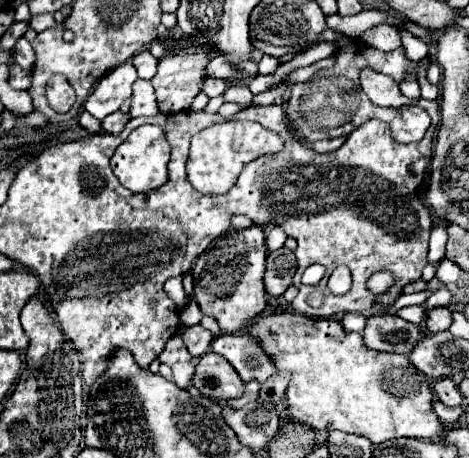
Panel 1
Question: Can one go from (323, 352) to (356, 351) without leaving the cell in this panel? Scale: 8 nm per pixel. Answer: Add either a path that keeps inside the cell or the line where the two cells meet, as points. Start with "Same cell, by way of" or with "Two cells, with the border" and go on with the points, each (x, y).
Same cell, by way of (340, 353)

